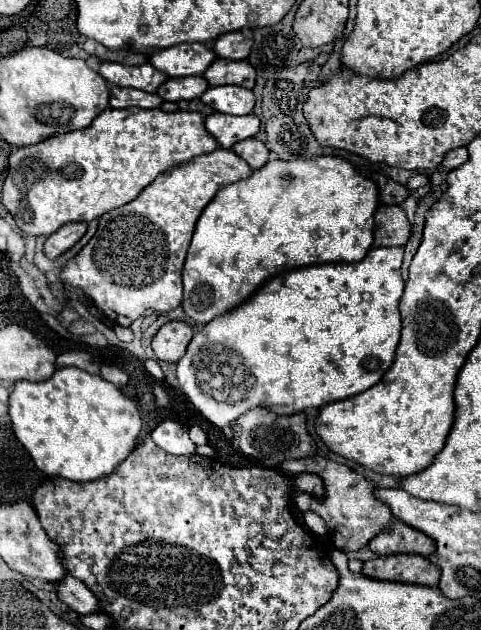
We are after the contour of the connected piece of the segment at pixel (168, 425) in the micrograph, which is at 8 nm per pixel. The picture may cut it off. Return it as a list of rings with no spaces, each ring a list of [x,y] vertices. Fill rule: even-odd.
[[[164,420],[152,430],[154,442],[170,454],[194,454],[196,444],[190,440],[186,428],[182,428],[174,420]]]

